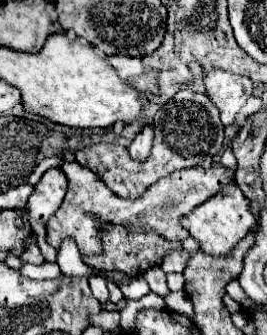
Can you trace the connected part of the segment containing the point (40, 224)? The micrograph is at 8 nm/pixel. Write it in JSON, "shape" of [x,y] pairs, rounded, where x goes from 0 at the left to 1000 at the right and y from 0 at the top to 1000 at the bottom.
{"shape":[[[187,504],[157,522],[157,534],[127,558],[127,576],[105,588],[97,624],[112,636],[112,672],[135,696],[142,734],[176,782],[210,779],[213,749],[172,722],[172,660],[232,612],[247,564],[247,522],[225,504]]]}

